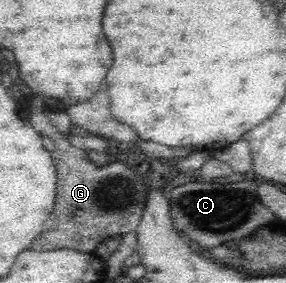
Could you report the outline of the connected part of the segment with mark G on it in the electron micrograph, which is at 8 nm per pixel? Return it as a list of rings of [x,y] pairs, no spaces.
[[[35,96],[33,102],[29,102],[29,116],[31,116],[31,124],[33,124],[34,129],[40,133],[41,137],[47,136],[55,142],[54,151],[51,151],[50,155],[54,161],[57,177],[56,201],[55,210],[53,210],[51,218],[47,220],[47,224],[43,228],[43,234],[37,236],[37,240],[31,244],[31,250],[41,252],[41,250],[73,248],[73,250],[79,250],[79,252],[93,252],[99,242],[103,242],[103,240],[115,236],[115,234],[122,235],[133,232],[142,215],[146,197],[144,186],[147,181],[143,180],[143,176],[137,176],[135,169],[128,167],[125,163],[110,162],[107,166],[95,166],[88,159],[87,151],[75,148],[68,139],[59,134],[49,124],[45,110],[43,102],[37,96]]]

